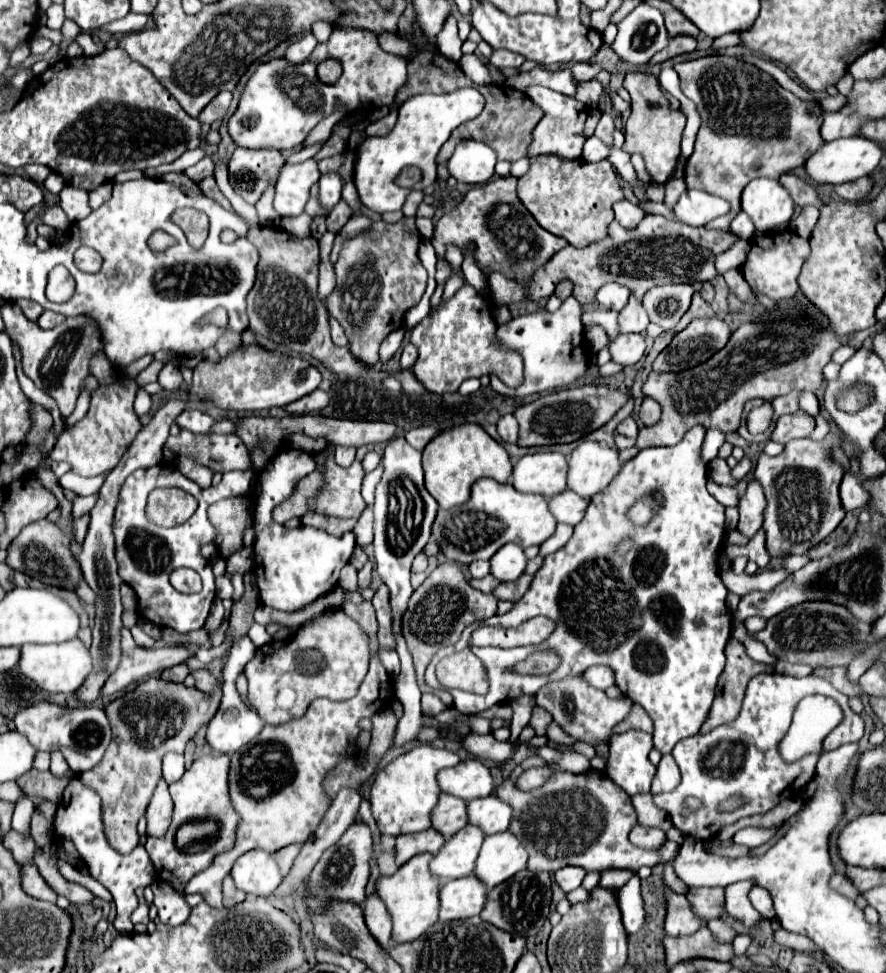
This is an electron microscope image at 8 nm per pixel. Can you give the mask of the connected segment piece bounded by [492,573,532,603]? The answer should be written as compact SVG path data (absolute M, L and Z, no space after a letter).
M520 575L516 581L512 581L512 583L502 583L502 585L496 585L496 589L492 591L492 595L494 597L498 597L498 599L502 599L502 601L518 601L524 593L526 593L526 589L530 587L530 581L532 581L532 577L530 575Z

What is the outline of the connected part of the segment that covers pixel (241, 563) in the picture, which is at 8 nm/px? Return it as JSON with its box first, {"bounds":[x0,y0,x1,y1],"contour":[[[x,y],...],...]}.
{"bounds":[226,548,253,575],"contour":[[[243,548],[240,553],[234,553],[231,555],[226,563],[227,563],[227,574],[232,575],[234,573],[240,573],[245,575],[250,572],[253,561],[250,554],[252,553],[252,548]]]}

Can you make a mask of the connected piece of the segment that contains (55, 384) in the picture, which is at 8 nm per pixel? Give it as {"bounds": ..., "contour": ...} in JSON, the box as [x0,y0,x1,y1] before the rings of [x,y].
{"bounds":[2,303,102,417],"contour":[[[8,303],[2,307],[2,319],[4,319],[6,335],[18,345],[22,353],[24,375],[30,377],[38,389],[42,389],[58,403],[62,417],[68,417],[76,407],[78,385],[90,373],[88,369],[90,357],[96,351],[102,351],[102,335],[98,325],[90,317],[78,315],[78,317],[68,317],[64,323],[56,325],[54,329],[42,329],[38,323],[28,321],[16,303]]]}

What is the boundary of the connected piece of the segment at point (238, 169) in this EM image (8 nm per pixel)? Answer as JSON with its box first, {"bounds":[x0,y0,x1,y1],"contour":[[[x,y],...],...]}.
{"bounds":[230,149,284,205],"contour":[[[242,149],[230,157],[230,185],[250,205],[254,205],[270,183],[278,181],[284,157],[276,149]]]}

